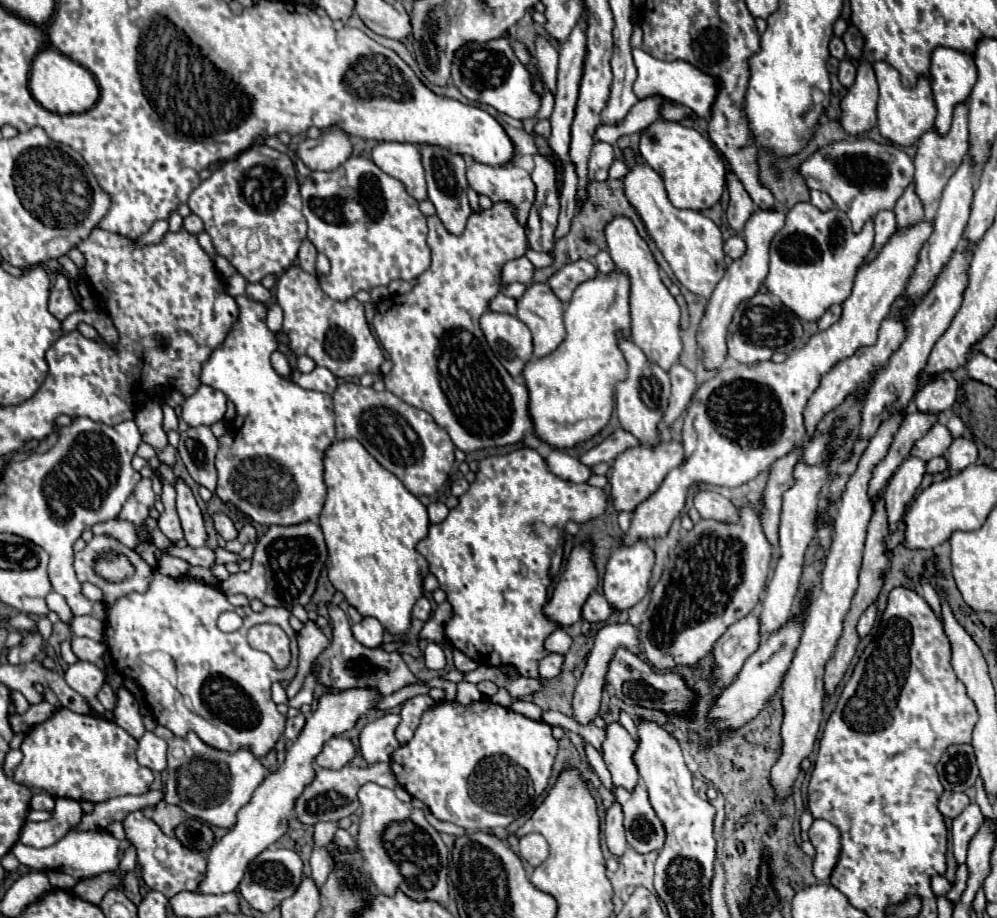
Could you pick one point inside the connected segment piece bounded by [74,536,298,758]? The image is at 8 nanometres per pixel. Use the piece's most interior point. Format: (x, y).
(228, 683)

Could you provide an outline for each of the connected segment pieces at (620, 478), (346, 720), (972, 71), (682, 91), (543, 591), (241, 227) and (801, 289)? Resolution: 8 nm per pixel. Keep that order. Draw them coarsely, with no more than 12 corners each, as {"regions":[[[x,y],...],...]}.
{"regions":[[[676,440],[624,450],[610,468],[616,512],[632,514],[684,462]],[[368,690],[324,694],[284,764],[206,856],[194,892],[238,888],[288,828],[322,744],[376,706]],[[958,50],[932,52],[934,130],[944,136],[952,112],[970,96],[978,70]],[[632,50],[640,100],[666,100],[708,116],[716,82],[688,62]],[[532,448],[480,462],[418,544],[446,638],[538,678],[564,526],[606,494]],[[252,144],[192,190],[216,254],[280,276],[306,238],[290,154]],[[800,202],[764,284],[802,320],[848,298],[872,222]]]}

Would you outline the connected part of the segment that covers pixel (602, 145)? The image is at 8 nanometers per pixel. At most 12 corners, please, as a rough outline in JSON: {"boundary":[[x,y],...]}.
{"boundary":[[596,142],[588,162],[590,180],[606,180],[612,146]]}

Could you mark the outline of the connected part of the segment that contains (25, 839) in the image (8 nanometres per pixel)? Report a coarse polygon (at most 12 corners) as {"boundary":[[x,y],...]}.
{"boundary":[[58,798],[52,818],[26,822],[20,842],[48,848],[82,818],[70,798]]}

